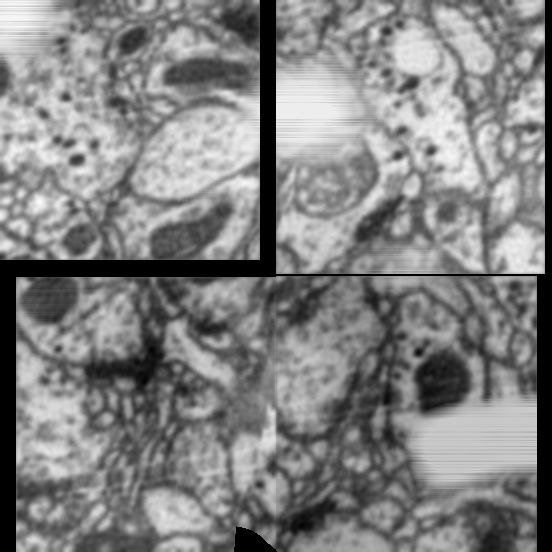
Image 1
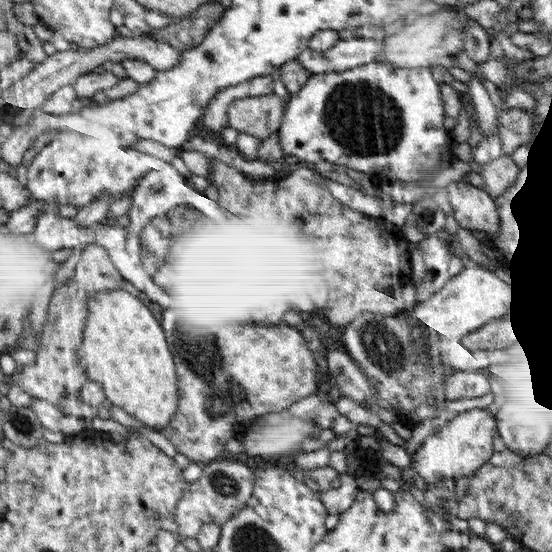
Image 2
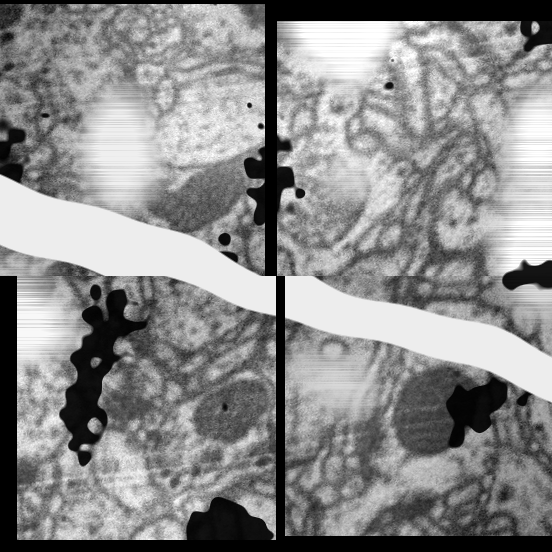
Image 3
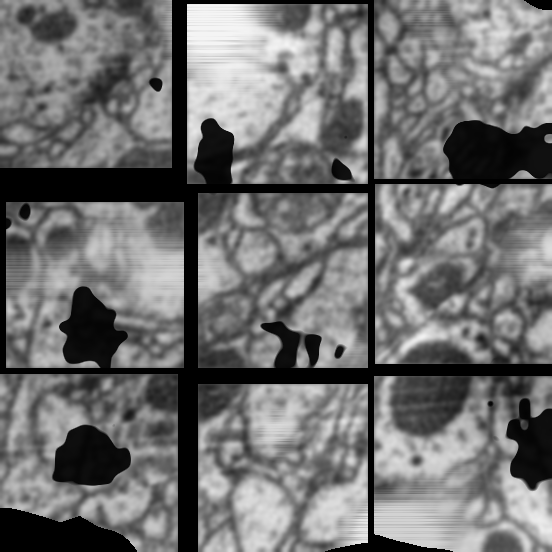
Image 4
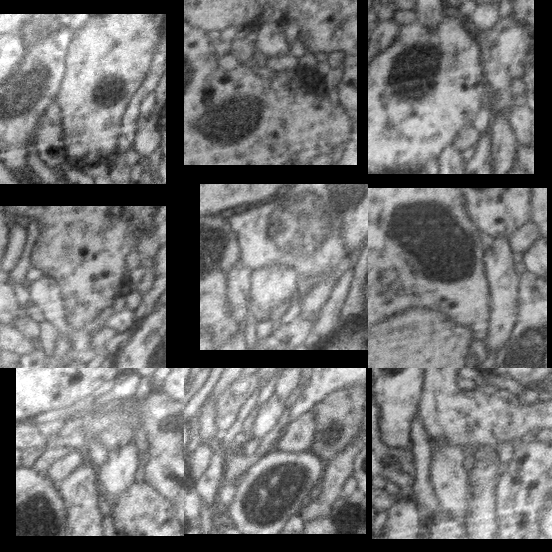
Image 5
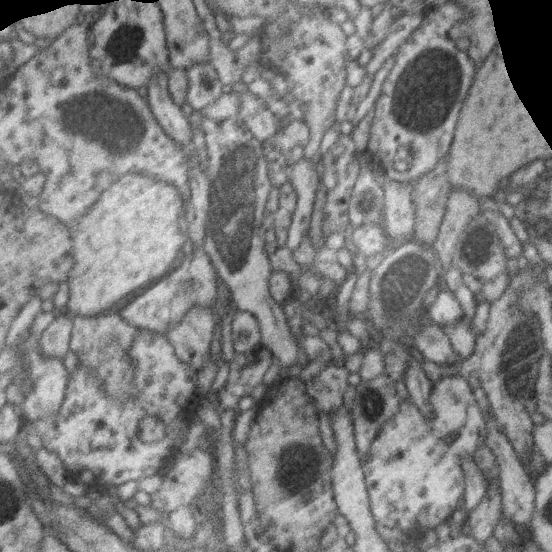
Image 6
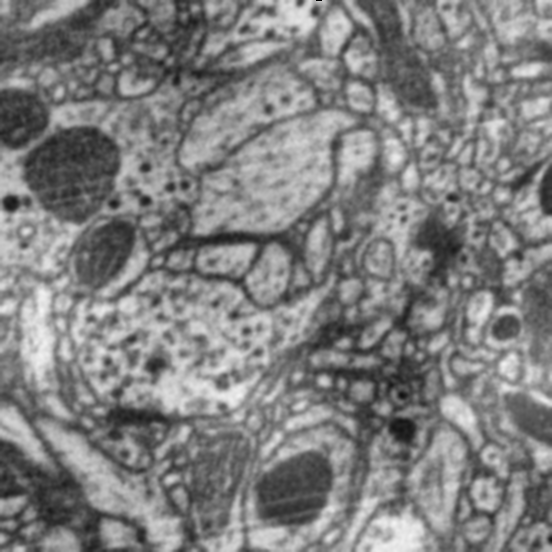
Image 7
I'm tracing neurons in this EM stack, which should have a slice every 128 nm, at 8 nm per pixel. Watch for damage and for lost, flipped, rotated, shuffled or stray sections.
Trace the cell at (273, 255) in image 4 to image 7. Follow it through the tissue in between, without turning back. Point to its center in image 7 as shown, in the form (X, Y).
(267, 283)

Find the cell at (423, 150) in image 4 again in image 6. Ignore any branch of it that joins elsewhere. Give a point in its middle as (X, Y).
(340, 169)

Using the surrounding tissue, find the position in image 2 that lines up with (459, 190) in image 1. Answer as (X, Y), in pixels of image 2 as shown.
(172, 104)

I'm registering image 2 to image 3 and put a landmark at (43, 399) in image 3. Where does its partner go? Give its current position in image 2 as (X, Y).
(374, 539)

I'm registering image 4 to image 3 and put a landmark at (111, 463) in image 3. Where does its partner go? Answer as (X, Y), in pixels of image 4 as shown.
(60, 434)

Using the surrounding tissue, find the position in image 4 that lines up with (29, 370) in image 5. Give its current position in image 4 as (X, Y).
(1, 84)

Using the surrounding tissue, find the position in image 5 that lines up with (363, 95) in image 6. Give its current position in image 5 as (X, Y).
(119, 331)

